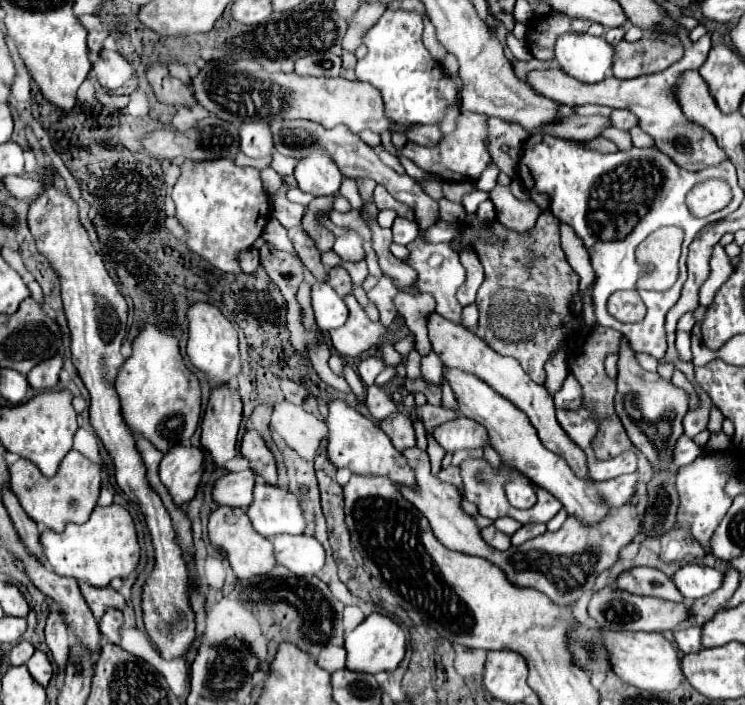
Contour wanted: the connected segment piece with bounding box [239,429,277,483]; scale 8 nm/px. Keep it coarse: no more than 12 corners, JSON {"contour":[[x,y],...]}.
{"contour":[[253,429],[245,431],[239,451],[257,475],[277,481],[275,455]]}

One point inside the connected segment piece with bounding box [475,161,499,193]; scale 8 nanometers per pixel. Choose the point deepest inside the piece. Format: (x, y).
(488, 180)

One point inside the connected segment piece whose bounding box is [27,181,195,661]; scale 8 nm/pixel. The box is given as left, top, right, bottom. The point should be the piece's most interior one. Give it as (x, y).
(96, 312)

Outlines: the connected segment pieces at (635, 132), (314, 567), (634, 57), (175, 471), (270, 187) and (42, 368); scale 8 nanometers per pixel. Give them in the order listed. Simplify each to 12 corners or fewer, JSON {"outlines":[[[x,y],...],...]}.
{"outlines":[[[633,127],[631,139],[635,147],[653,145],[651,137],[639,127]],[[309,535],[273,539],[275,559],[295,575],[325,565],[323,545]],[[651,37],[614,46],[613,75],[665,71],[683,57]],[[175,445],[159,465],[177,507],[195,497],[203,451]],[[271,167],[261,171],[267,193],[275,193],[283,185],[283,177]],[[63,359],[43,361],[27,375],[37,391],[51,391],[59,383]]]}

